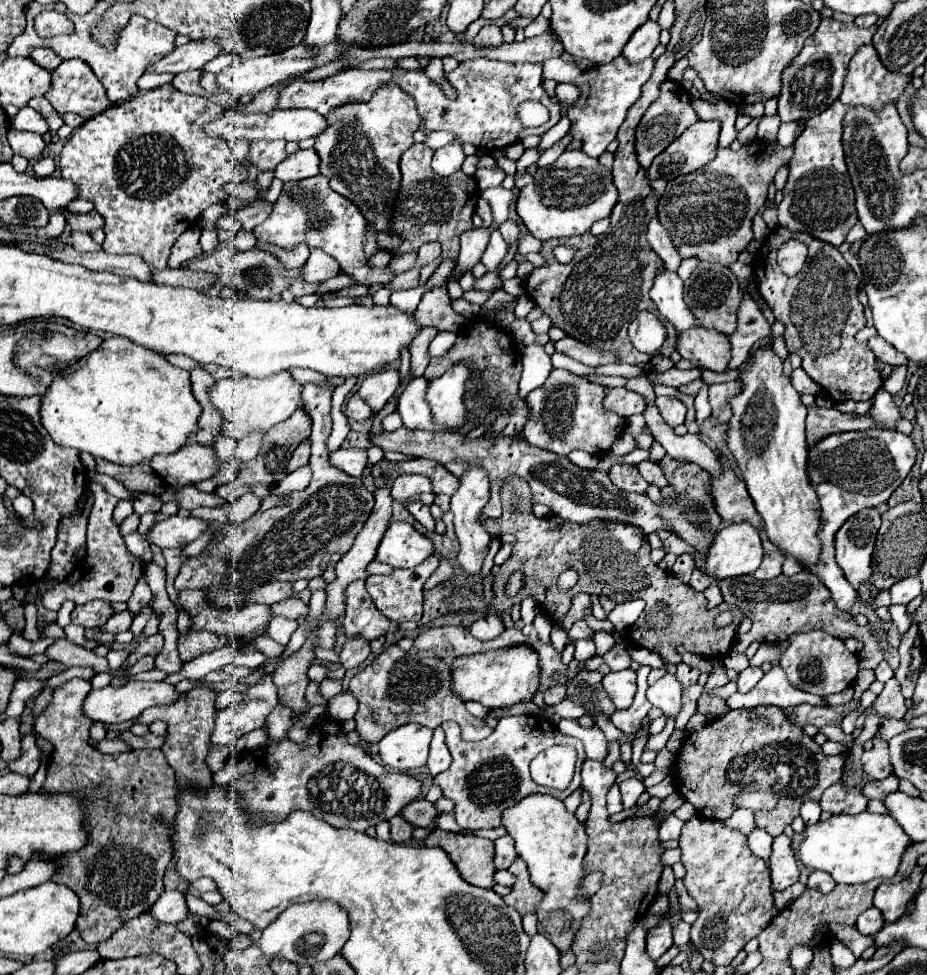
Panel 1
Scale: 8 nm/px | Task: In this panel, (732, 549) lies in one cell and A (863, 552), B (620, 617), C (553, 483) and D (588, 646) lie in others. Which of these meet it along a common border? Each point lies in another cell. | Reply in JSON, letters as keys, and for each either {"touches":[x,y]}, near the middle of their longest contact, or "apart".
{"A":"apart","B":"apart","C":{"touches":[711,540]},"D":"apart"}

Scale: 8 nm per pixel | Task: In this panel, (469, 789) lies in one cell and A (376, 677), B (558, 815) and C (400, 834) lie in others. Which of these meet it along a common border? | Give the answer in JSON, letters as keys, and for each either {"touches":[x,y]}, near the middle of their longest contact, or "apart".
{"A":{"touches":[461,732]},"B":{"touches":[527,797]},"C":"apart"}

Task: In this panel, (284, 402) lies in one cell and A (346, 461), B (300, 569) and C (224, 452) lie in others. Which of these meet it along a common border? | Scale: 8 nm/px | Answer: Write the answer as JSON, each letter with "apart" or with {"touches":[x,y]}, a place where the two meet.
{"A":"apart","B":{"touches":[301,395]},"C":{"touches":[228,438]}}

